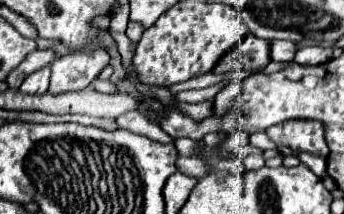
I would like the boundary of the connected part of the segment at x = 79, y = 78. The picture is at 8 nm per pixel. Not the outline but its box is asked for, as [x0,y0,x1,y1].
[49,48,109,94]

